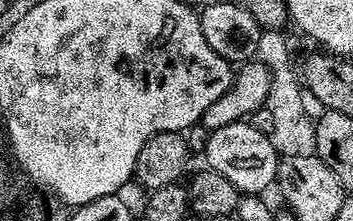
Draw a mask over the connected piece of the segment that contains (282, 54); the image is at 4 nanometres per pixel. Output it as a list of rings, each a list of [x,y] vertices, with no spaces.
[[[265,29],[257,46],[257,59],[265,64],[270,72],[269,94],[266,99],[266,112],[272,120],[270,137],[273,148],[281,157],[308,157],[316,154],[315,117],[306,113],[306,99],[297,71],[290,64],[290,52],[284,38],[285,33],[279,29]]]

